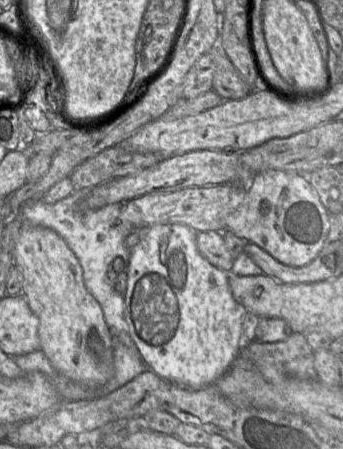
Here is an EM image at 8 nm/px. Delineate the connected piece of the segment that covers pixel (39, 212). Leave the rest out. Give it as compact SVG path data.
M75 190L66 198L47 204L42 199L30 200L20 211L24 225L41 226L55 231L67 243L79 260L87 290L100 304L107 325L115 338L127 346L136 346L129 334L129 327L124 317L125 297L106 282L106 273L114 259L123 258L128 262L130 249L125 244L126 237L135 229L128 222L120 220L122 204L114 203L97 210L83 210L81 200L88 190Z

